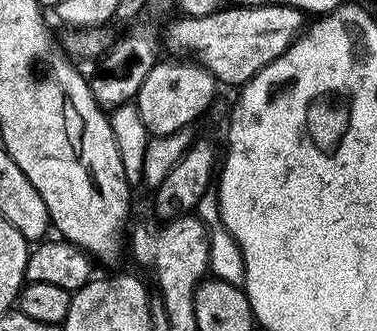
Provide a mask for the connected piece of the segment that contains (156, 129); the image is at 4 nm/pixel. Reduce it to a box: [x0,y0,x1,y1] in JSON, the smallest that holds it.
[133,60,217,135]

